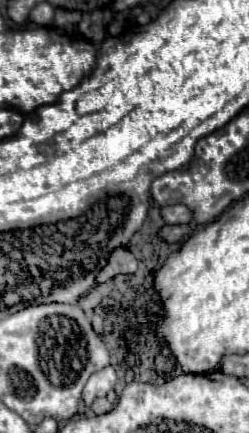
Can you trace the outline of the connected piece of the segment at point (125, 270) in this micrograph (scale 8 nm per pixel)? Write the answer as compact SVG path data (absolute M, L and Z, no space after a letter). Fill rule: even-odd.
M118 247L110 253L108 263L102 267L102 271L98 273L92 287L98 287L106 281L112 281L118 275L132 275L132 273L136 273L136 269L138 269L138 261L132 255L132 251L126 249L126 247Z

